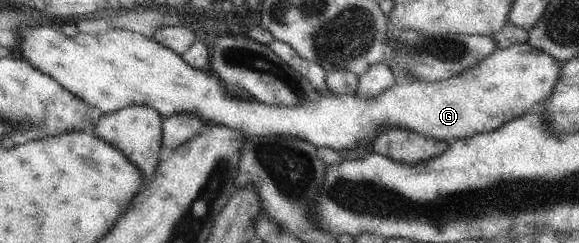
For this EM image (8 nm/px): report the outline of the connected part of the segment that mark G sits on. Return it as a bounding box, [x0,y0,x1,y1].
[17,24,563,149]

